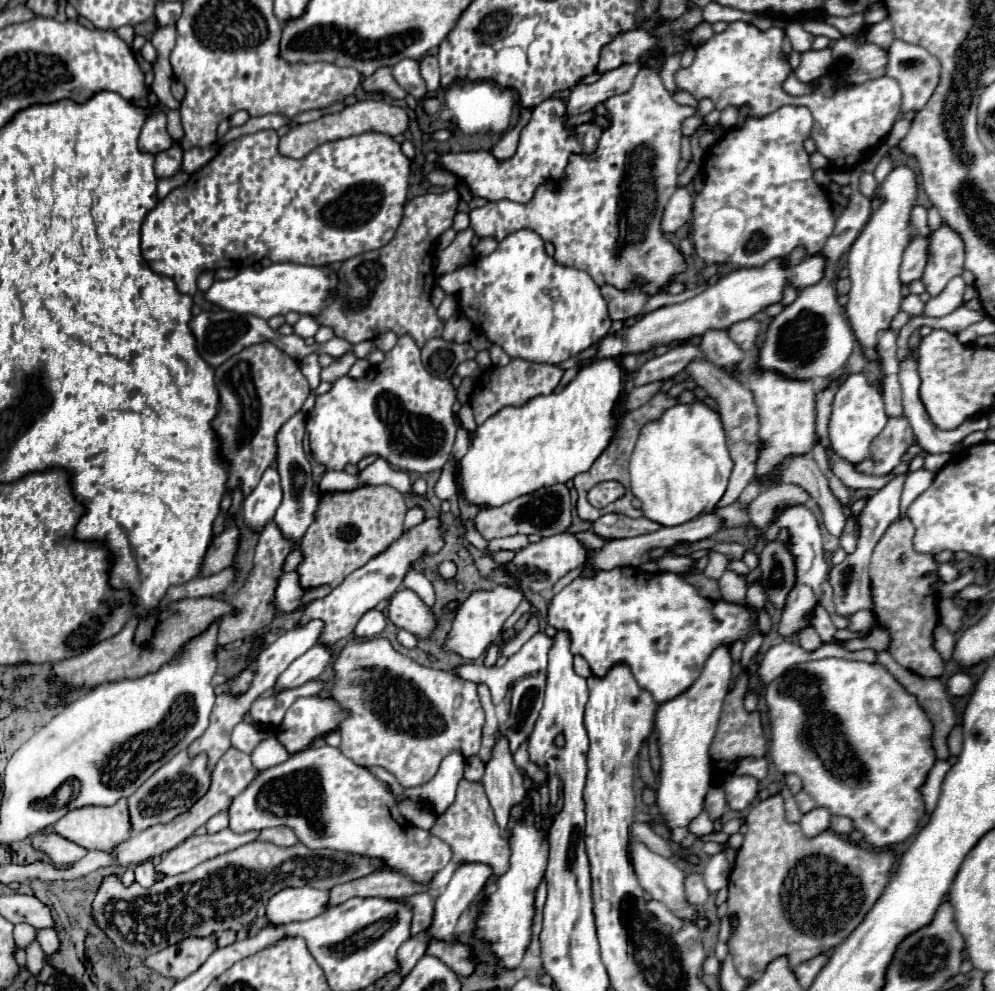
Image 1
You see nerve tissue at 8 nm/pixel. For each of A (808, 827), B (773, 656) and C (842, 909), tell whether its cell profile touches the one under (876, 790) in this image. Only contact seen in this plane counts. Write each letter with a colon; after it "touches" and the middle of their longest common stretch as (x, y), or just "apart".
A: touches (825, 808)
B: touches (820, 659)
C: touches (880, 848)

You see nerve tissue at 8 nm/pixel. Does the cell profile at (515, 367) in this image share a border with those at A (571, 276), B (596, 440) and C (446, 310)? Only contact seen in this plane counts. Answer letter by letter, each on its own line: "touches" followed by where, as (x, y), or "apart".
A: touches (534, 361)
B: touches (514, 406)
C: apart

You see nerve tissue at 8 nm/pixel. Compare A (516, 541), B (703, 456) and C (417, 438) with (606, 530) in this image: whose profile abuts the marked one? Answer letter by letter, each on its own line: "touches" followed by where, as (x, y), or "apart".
A: apart
B: touches (653, 520)
C: apart

